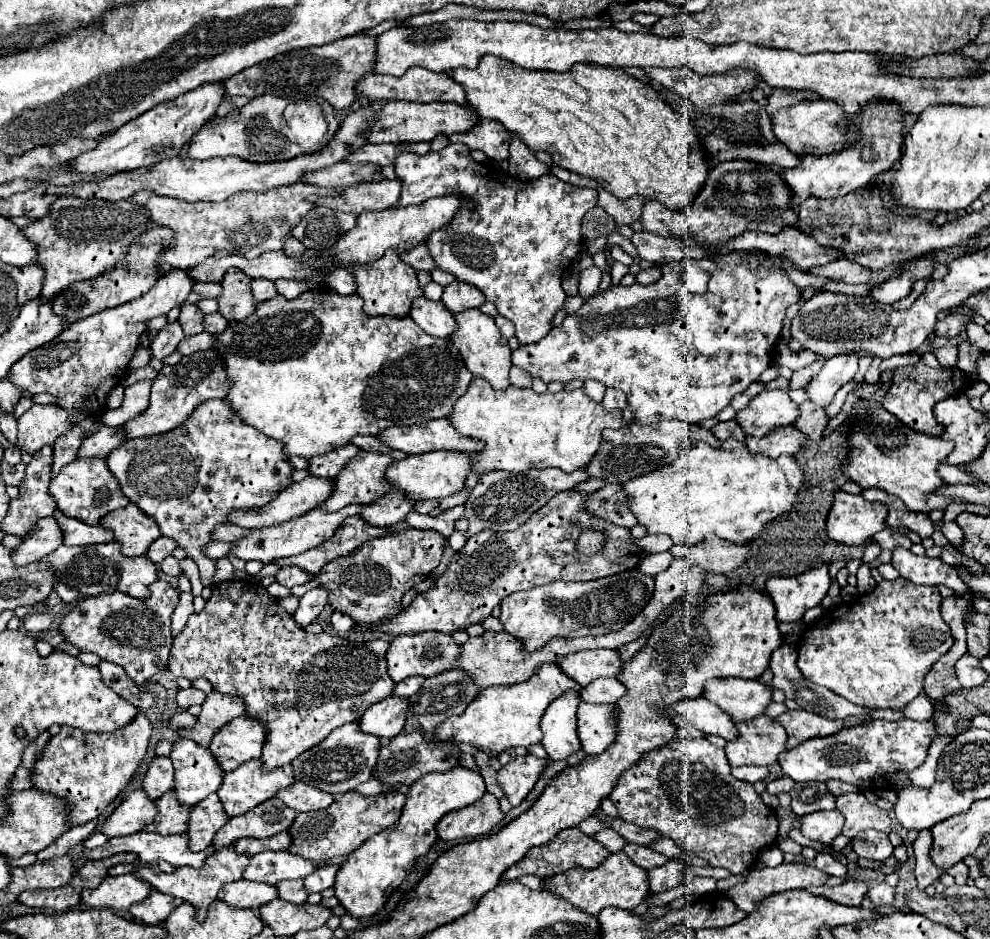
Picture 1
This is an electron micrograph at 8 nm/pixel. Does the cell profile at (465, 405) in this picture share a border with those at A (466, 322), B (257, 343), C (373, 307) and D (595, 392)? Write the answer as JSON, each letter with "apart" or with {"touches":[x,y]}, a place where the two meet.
{"A":{"touches":[491,385]},"B":{"touches":[459,397]},"C":"apart","D":{"touches":[589,396]}}

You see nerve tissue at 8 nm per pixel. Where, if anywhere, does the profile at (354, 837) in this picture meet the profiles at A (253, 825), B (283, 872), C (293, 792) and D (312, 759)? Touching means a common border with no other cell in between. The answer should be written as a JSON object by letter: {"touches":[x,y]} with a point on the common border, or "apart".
{"A":{"touches":[292,822]},"B":{"touches":[303,857]},"C":{"touches":[318,808]},"D":{"touches":[343,793]}}

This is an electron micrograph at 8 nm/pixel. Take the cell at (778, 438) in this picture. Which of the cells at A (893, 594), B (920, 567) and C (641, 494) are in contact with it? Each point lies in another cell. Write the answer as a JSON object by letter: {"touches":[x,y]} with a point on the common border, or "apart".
{"A":"apart","B":"apart","C":{"touches":[765,453]}}

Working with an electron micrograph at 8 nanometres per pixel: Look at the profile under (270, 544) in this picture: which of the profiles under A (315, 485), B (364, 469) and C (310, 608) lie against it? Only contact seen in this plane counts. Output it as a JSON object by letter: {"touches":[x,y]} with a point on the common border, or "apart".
{"A":{"touches":[285,522]},"B":{"touches":[340,509]},"C":"apart"}

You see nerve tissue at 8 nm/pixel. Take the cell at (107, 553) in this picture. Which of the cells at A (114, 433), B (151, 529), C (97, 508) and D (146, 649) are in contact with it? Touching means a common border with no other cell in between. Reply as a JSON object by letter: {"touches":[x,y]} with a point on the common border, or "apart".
{"A":"apart","B":{"touches":[126,554]},"C":"apart","D":{"touches":[124,592]}}

